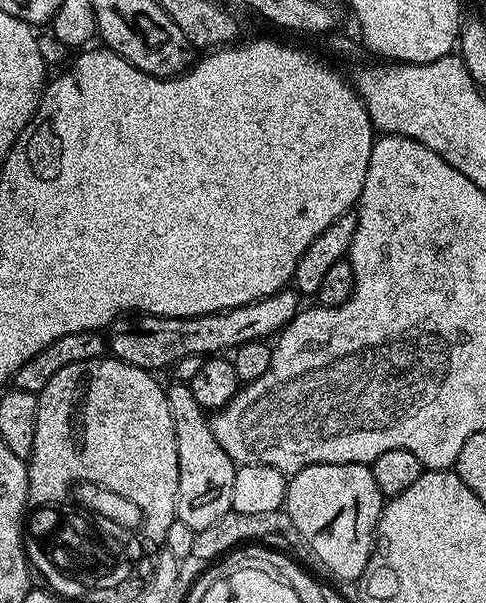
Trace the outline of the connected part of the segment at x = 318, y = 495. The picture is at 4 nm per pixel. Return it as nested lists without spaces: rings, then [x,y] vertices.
[[[322,463],[309,465],[287,481],[287,502],[285,510],[293,521],[300,540],[311,546],[311,551],[339,579],[358,581],[363,576],[365,565],[371,556],[375,542],[375,527],[383,511],[385,497],[373,481],[370,466],[365,463]]]

